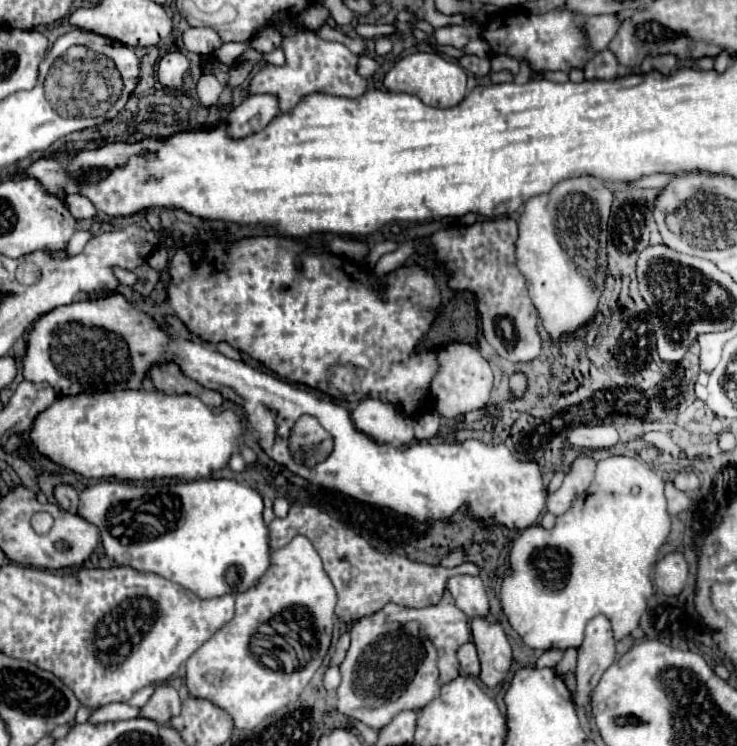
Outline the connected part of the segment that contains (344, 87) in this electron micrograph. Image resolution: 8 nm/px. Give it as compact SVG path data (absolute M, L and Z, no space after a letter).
M296 32L282 40L286 62L282 66L264 64L250 80L248 94L272 94L278 98L278 110L284 114L296 106L306 94L322 92L344 98L358 98L366 92L366 80L358 74L358 56L340 42L318 38L316 32Z

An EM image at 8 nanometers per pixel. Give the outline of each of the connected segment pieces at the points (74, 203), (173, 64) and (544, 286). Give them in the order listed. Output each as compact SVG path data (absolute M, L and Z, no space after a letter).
M70 194L70 196L66 198L66 204L68 204L68 208L72 210L72 216L78 218L78 220L86 220L86 218L96 216L96 208L94 208L92 202L90 202L86 196L82 196L82 194Z
M170 52L162 60L162 79L158 79L158 81L164 88L180 88L184 74L188 72L188 66L190 66L190 62L184 54Z
M580 176L558 182L548 194L530 198L524 204L524 212L518 222L518 240L516 240L516 266L526 278L528 296L538 308L538 316L544 322L544 328L558 342L560 334L574 332L582 324L594 318L596 304L600 298L602 282L606 278L606 236L608 236L608 214L612 204L612 192L604 186L602 180L592 176Z

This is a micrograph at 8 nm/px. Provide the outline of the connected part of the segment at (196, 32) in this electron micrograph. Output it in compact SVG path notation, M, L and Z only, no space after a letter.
M186 28L182 32L182 40L184 40L184 48L188 52L202 54L202 56L212 54L222 44L220 36L214 30L208 30L208 28Z

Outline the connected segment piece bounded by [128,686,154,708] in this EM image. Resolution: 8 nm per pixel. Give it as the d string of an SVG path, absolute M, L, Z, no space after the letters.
M146 686L144 690L136 692L136 694L128 700L128 704L134 706L134 708L140 708L140 706L144 706L144 702L148 702L148 698L152 696L152 692L154 692L154 686Z

